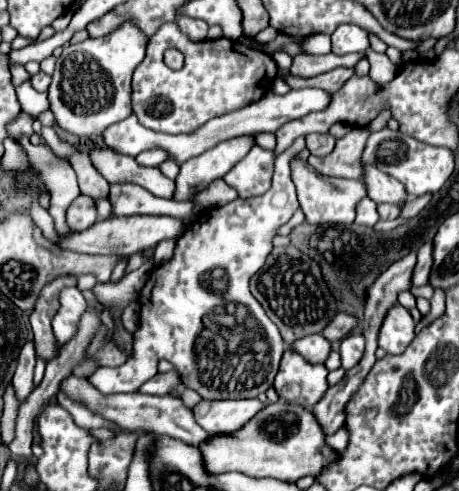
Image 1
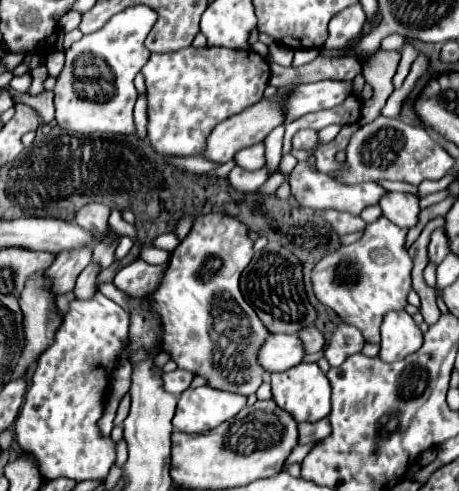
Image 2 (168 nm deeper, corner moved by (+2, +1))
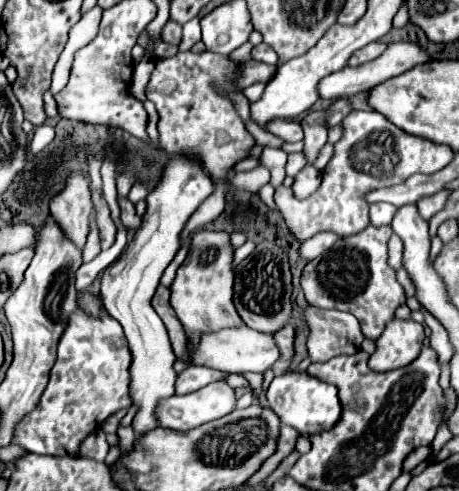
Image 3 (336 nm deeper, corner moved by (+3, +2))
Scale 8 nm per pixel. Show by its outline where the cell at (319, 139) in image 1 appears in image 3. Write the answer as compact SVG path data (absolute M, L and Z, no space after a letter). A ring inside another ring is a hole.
M273 120L267 126L267 130L277 134L279 138L283 138L285 142L301 142L305 136L299 122L287 122L287 120Z

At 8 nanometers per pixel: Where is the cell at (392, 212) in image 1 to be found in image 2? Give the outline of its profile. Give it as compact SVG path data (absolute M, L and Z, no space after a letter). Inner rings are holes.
M380 217L366 225L362 237L342 249L322 257L312 269L312 291L316 299L334 309L342 321L350 321L362 329L368 343L380 343L380 323L388 311L406 307L406 297L412 291L410 269L412 259L404 248L408 230L398 229Z

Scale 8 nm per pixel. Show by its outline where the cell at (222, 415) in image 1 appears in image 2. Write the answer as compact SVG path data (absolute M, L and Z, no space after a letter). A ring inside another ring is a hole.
M210 385L186 389L180 395L172 425L184 433L204 433L238 415L244 405L246 397Z

